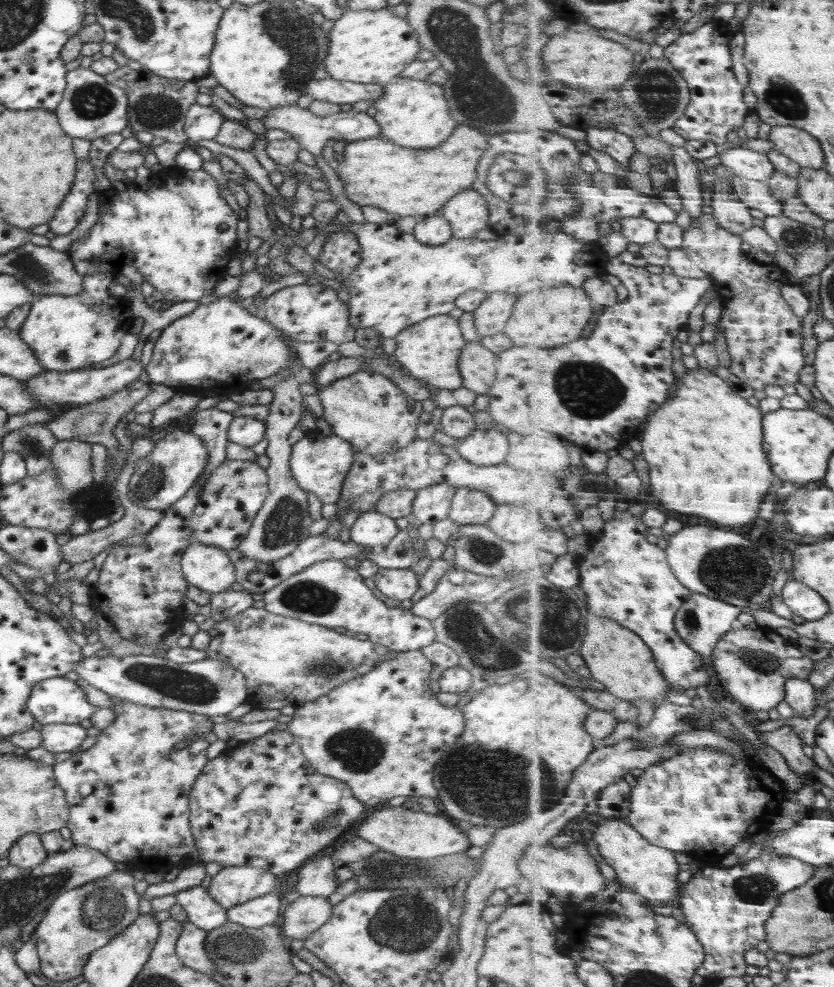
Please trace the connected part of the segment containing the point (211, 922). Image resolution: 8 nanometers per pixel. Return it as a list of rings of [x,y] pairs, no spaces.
[[[201,885],[191,886],[176,893],[177,903],[188,915],[188,921],[210,931],[228,922],[227,908],[220,906]]]

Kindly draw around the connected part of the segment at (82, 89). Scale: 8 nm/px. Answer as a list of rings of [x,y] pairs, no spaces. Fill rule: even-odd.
[[[81,66],[68,72],[66,81],[64,96],[54,113],[68,136],[93,141],[107,134],[118,134],[129,126],[128,97],[122,88],[110,84],[101,74],[88,67]]]

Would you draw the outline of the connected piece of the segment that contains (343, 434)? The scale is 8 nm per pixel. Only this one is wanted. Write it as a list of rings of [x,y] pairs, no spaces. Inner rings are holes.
[[[358,370],[346,378],[338,378],[326,385],[326,388],[318,388],[317,392],[323,406],[323,419],[330,424],[333,434],[349,442],[358,452],[364,452],[370,456],[378,454],[390,454],[398,452],[400,448],[408,446],[416,436],[416,428],[419,424],[419,416],[423,411],[422,403],[410,398],[402,392],[390,378],[384,374]]]

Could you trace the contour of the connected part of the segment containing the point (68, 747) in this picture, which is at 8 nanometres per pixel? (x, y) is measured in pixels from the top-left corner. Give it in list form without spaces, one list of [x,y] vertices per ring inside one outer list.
[[[48,724],[42,728],[42,746],[52,753],[74,753],[88,736],[87,730],[80,725]]]

